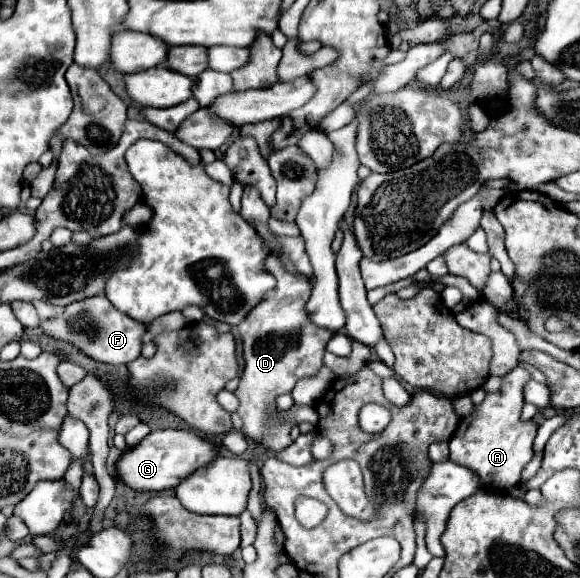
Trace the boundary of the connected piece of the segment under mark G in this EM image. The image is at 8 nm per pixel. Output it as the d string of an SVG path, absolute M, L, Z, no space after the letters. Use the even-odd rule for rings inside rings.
M157 430L147 434L139 444L131 450L123 452L123 456L115 462L115 478L123 482L127 488L137 492L161 492L175 488L181 478L189 476L197 466L203 466L209 458L217 456L217 448L189 430Z

